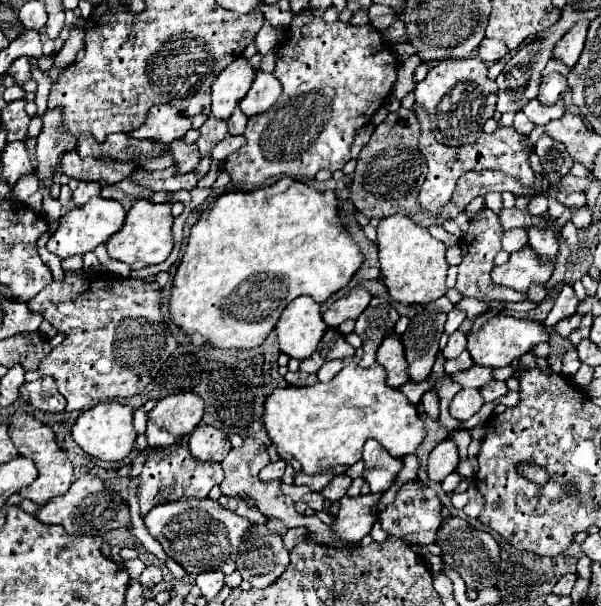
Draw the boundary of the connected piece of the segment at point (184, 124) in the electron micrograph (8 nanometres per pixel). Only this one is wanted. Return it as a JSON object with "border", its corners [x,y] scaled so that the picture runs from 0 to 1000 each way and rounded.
{"border":[[[253,175],[243,188],[243,198],[233,211],[213,218],[230,231],[253,231],[266,238],[283,238],[286,231],[303,228],[316,215],[316,195],[300,188],[286,175]]]}

